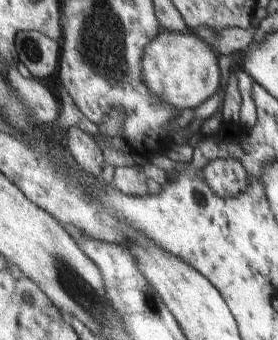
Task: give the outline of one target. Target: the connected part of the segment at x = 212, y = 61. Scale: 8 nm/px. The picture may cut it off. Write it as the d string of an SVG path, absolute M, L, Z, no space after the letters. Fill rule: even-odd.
M193 30L188 34L162 31L148 44L147 50L144 50L142 78L152 94L156 94L168 106L180 111L192 109L219 92L218 57L216 50Z

